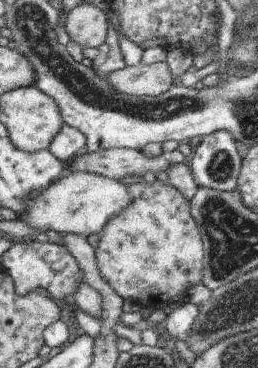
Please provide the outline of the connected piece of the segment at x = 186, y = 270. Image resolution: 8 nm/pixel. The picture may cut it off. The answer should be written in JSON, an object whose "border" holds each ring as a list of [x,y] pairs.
{"border":[[[160,180],[129,183],[126,188],[130,202],[105,222],[97,248],[94,249],[100,274],[115,293],[140,306],[150,306],[156,310],[185,300],[187,290],[196,283],[202,283],[205,255],[200,229],[190,212],[190,201],[177,188]]]}

